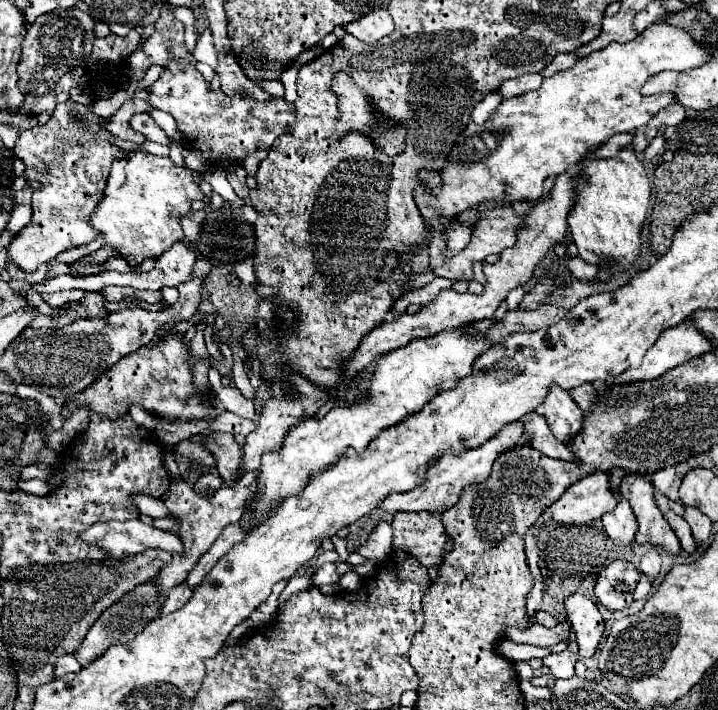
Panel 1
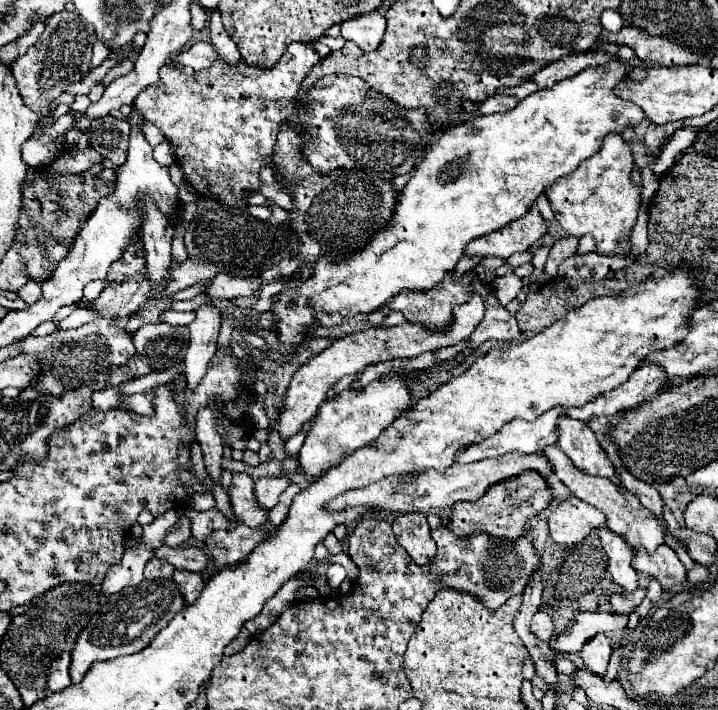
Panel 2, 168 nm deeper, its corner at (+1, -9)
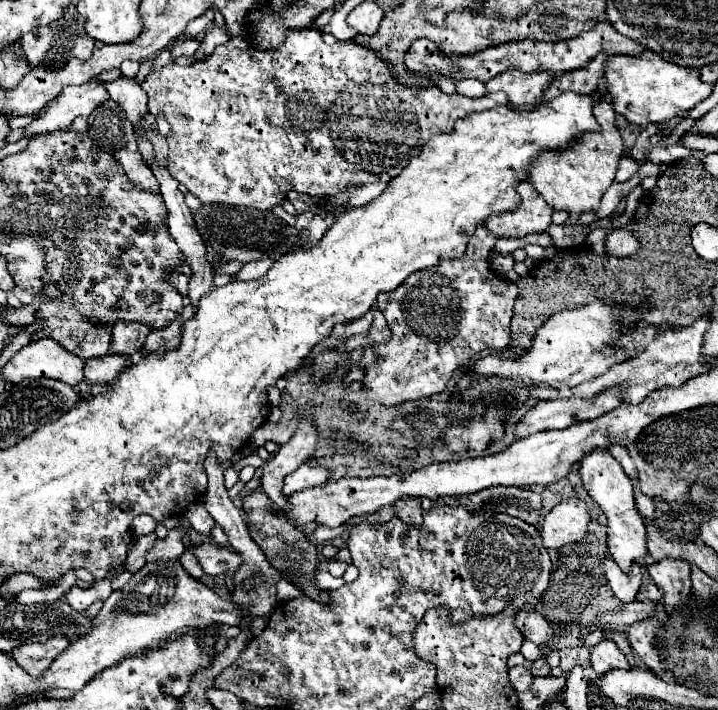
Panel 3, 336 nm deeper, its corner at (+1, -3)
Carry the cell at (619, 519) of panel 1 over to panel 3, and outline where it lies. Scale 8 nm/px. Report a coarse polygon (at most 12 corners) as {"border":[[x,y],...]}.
{"border":[[606,553],[604,569],[614,595],[634,601],[642,573],[634,563],[626,573]]}

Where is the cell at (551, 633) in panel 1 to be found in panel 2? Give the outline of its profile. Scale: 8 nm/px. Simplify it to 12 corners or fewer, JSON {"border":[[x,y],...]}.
{"border":[[580,613],[554,639],[558,653],[580,653],[594,635],[626,629],[626,613]]}

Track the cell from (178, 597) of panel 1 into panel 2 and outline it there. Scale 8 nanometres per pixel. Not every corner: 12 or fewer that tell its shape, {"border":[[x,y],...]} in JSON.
{"border":[[174,571],[184,601],[194,603],[204,587],[202,573]]}

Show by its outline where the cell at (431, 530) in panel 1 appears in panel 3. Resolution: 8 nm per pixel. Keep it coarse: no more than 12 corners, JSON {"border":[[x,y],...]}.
{"border":[[418,499],[394,503],[396,517],[416,527],[422,523]]}

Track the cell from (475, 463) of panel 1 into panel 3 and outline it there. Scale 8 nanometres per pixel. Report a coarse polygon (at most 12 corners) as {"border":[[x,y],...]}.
{"border":[[622,387],[594,399],[538,401],[516,439],[596,419],[622,403]]}

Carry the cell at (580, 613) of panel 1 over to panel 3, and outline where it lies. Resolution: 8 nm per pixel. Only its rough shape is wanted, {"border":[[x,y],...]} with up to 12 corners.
{"border":[[612,639],[592,647],[598,675],[610,669],[630,669],[626,655]]}

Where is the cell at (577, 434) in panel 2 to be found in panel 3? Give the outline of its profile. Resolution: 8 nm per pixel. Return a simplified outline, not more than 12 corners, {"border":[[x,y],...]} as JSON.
{"border":[[604,447],[580,461],[584,489],[608,517],[622,571],[644,559],[632,481]]}

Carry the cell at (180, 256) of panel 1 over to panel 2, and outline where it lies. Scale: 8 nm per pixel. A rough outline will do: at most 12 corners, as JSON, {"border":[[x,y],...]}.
{"border":[[216,275],[206,295],[238,299],[254,295],[260,277]]}

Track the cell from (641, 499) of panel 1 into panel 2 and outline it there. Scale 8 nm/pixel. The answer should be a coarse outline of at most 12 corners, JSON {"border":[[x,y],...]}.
{"border":[[670,547],[632,559],[636,571],[654,577],[664,591],[686,581],[686,569]]}

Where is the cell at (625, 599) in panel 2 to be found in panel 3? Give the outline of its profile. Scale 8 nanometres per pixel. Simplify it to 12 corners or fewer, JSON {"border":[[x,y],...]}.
{"border":[[654,583],[642,585],[636,601],[660,601],[662,589]]}

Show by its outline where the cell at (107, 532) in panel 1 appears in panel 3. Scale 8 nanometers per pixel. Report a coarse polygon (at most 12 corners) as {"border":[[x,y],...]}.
{"border":[[190,543],[204,573],[234,573],[240,555],[212,543]]}

